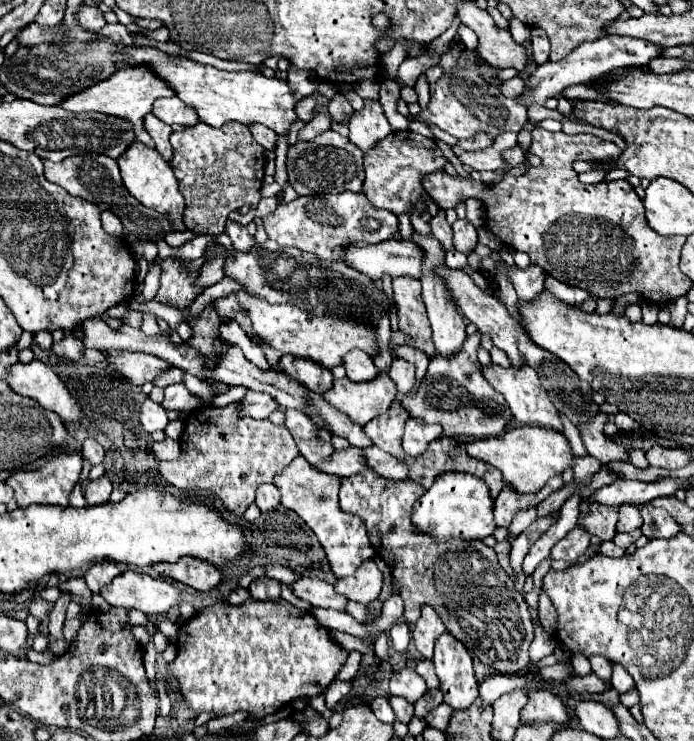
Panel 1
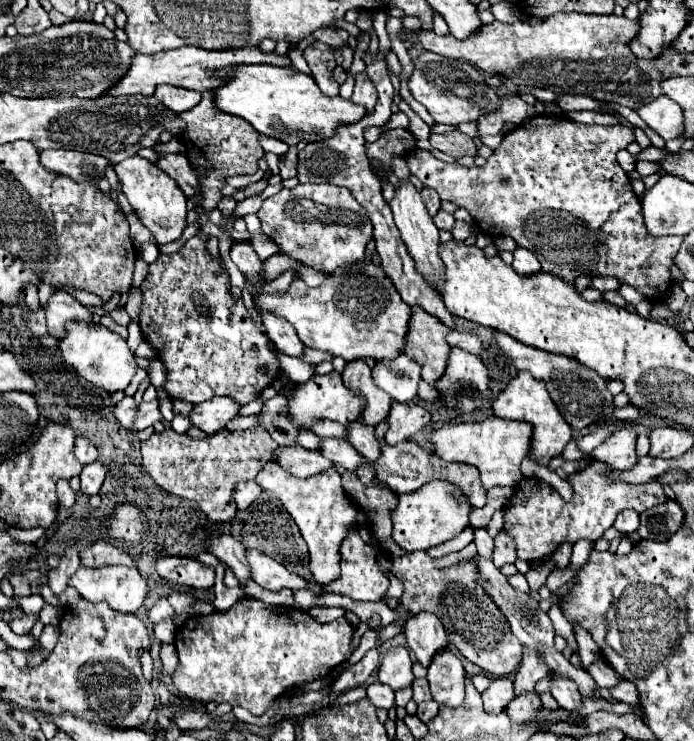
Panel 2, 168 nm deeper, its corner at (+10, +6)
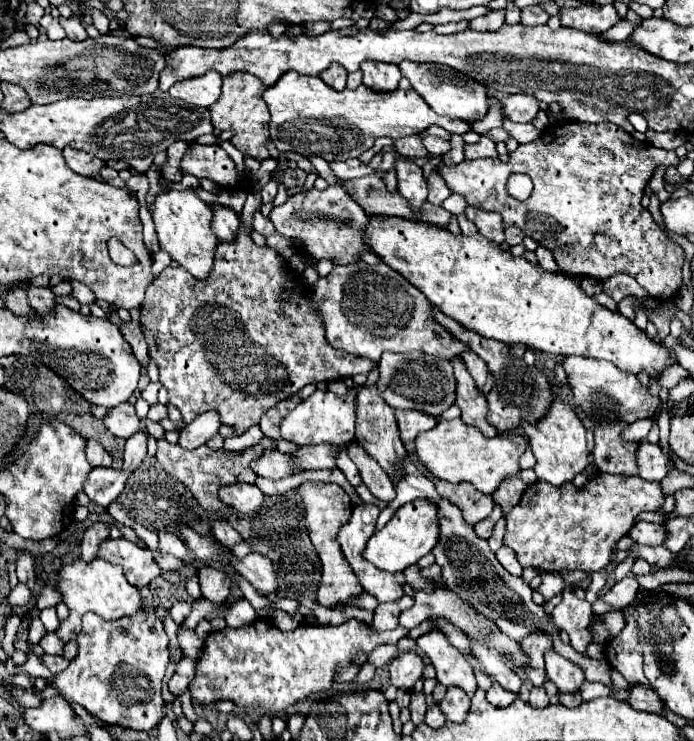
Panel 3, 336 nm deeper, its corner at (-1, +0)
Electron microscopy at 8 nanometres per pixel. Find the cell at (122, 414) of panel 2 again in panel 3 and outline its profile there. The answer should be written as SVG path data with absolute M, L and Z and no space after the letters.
M123 403L115 409L109 409L105 419L103 419L103 425L115 435L115 437L121 437L121 439L129 439L133 433L139 431L139 417L133 409L131 403Z

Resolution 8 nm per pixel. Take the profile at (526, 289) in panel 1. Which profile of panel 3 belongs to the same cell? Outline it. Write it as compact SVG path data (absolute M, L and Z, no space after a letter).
M537 247L535 253L537 253L539 265L541 265L545 271L559 271L559 267L557 267L557 263L555 263L555 259L553 259L553 253L547 251L547 247Z

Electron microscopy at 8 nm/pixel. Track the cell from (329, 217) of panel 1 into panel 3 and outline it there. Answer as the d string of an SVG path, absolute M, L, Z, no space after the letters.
M329 185L325 191L311 189L307 193L297 193L275 207L269 219L281 235L295 241L301 251L315 259L333 259L337 265L347 265L357 263L359 253L367 249L361 241L361 231L367 227L369 217L339 185Z

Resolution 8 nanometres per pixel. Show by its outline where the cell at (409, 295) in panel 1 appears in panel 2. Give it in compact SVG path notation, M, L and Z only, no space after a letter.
M418 305L412 307L402 351L422 367L420 375L430 385L440 379L440 373L444 373L444 365L450 353L446 335L450 331L452 329L442 325L438 317L426 313Z

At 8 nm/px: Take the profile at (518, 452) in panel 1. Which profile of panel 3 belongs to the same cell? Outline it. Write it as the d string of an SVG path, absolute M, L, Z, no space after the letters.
M439 419L431 431L415 437L419 461L441 481L447 483L473 483L481 493L493 493L507 475L519 473L519 457L527 449L527 439L517 433L499 433L495 437L481 435L479 429L465 425L461 419Z

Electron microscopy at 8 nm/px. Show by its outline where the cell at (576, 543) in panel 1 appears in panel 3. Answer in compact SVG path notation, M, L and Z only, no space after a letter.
M565 589L561 597L563 597L561 603L551 613L553 623L569 635L571 647L577 653L587 655L587 647L591 645L591 633L587 629L591 623L591 613L593 613L591 603L577 599L573 595L573 589Z

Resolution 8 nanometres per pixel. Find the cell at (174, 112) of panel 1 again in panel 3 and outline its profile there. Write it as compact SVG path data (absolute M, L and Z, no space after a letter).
M213 69L201 77L191 77L191 79L183 79L179 83L175 83L169 89L169 93L171 93L171 97L183 99L191 105L209 107L221 95L221 81L223 81L223 77Z

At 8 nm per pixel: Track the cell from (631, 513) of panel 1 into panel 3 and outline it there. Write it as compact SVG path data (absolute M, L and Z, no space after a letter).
M639 521L629 537L639 543L639 545L649 545L649 547L657 547L657 545L663 545L665 541L665 535L667 535L667 529L661 525L661 523L647 523L647 521Z

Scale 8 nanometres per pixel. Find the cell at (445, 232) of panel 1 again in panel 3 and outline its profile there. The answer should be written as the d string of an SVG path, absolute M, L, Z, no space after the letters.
M433 169L431 175L427 177L427 189L429 189L429 197L427 197L427 201L431 201L433 205L441 205L441 203L451 195L447 183L443 181L443 177L439 175L437 169Z

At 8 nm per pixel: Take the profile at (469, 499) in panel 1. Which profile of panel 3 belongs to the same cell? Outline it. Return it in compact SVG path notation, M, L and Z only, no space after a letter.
M411 501L399 507L393 519L383 529L373 533L373 537L367 541L363 557L383 571L399 573L415 565L423 555L427 555L435 547L437 539L439 539L437 507L429 501Z

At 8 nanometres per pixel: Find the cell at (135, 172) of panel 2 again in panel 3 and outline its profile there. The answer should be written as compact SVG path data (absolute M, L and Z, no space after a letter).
M173 189L161 193L157 195L153 205L153 221L161 249L167 251L173 261L185 267L199 281L207 281L211 277L215 247L219 245L217 235L211 231L211 219L213 219L211 207L205 201L201 201L193 191Z

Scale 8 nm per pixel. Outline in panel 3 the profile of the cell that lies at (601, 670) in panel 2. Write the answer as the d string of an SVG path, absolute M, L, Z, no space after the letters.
M633 685L629 689L627 703L639 711L647 711L655 715L663 715L665 711L665 705L659 699L659 695L655 695L655 691L651 691L651 687L645 687L645 685Z

